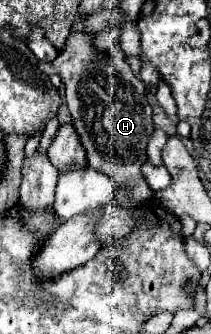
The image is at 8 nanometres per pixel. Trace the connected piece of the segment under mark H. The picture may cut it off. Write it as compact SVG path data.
M72 32L64 50L54 60L52 74L58 74L64 82L72 126L86 150L88 166L108 174L114 184L126 186L132 202L140 206L154 196L142 172L142 164L148 158L146 146L154 132L152 106L146 100L146 86L126 62L120 42L112 44L110 52L100 52L94 40L94 34Z

